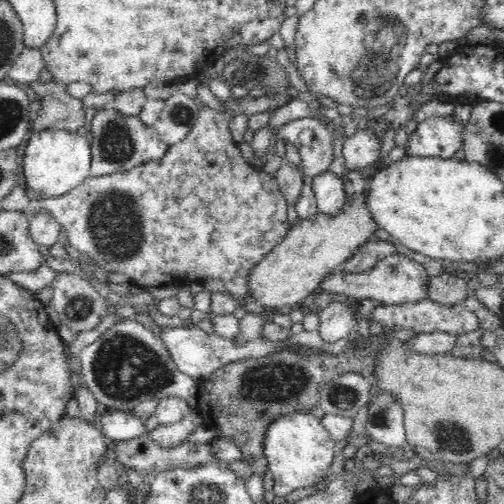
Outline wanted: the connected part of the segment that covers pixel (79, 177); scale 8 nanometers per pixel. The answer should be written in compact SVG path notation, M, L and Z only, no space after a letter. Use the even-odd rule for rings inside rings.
M48 129L34 132L24 150L23 173L29 189L47 198L64 196L91 176L92 145L82 131Z

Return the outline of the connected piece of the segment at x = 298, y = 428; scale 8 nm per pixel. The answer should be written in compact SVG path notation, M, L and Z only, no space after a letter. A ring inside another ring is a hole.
M290 413L277 418L270 424L264 444L268 470L273 474L275 494L285 497L294 490L316 484L332 468L336 456L334 448L336 446L328 429L322 425L321 419L311 413Z

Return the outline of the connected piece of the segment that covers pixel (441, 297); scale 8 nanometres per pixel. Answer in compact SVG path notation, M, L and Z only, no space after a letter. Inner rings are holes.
M440 272L427 282L427 297L448 306L464 303L469 296L466 283L466 280L449 272Z

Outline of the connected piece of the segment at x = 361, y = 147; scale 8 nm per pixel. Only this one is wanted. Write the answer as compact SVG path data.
M358 130L346 138L343 144L342 154L345 167L350 172L362 172L370 164L374 164L380 158L380 142L370 130Z

